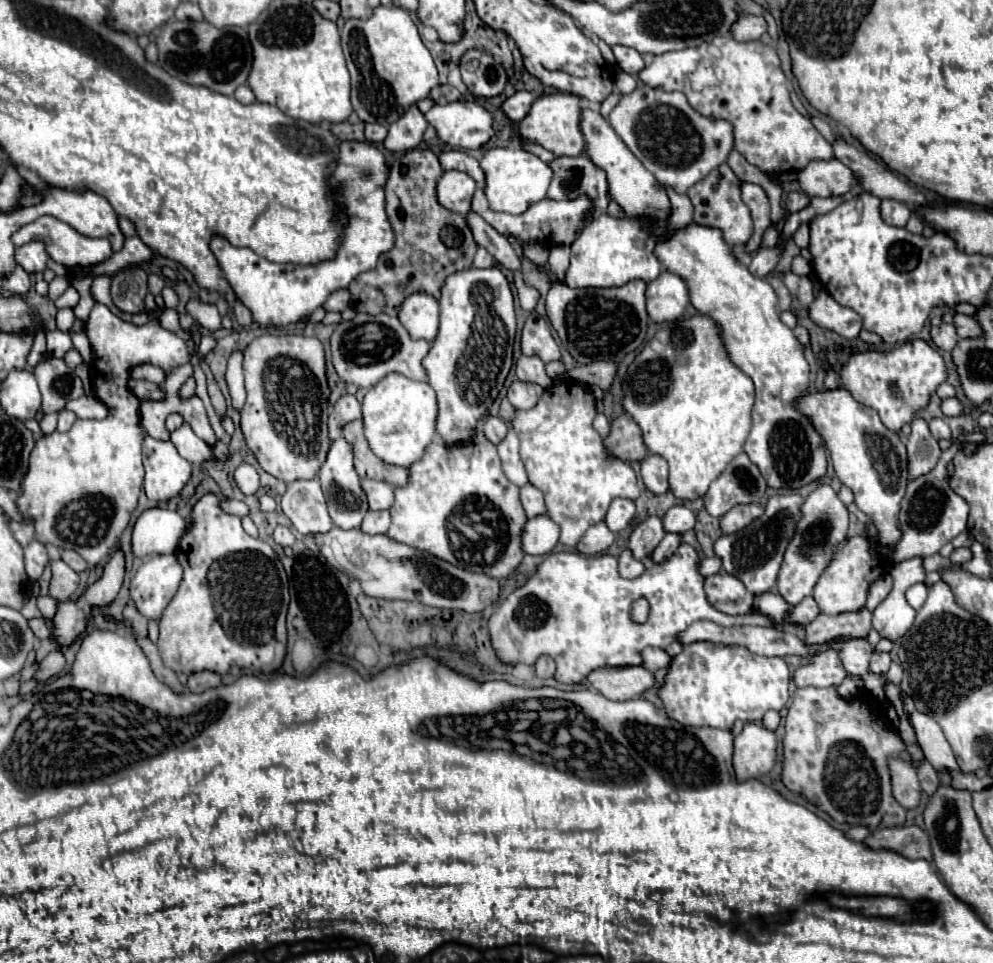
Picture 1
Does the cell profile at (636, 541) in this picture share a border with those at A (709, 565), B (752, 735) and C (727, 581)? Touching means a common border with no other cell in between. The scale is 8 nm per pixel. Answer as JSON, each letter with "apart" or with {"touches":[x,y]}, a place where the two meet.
{"A":"apart","B":"apart","C":"apart"}

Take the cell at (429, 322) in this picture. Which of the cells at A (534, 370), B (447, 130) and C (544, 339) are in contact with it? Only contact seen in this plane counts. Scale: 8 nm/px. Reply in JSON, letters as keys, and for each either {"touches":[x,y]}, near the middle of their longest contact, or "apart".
{"A":"apart","B":"apart","C":"apart"}

